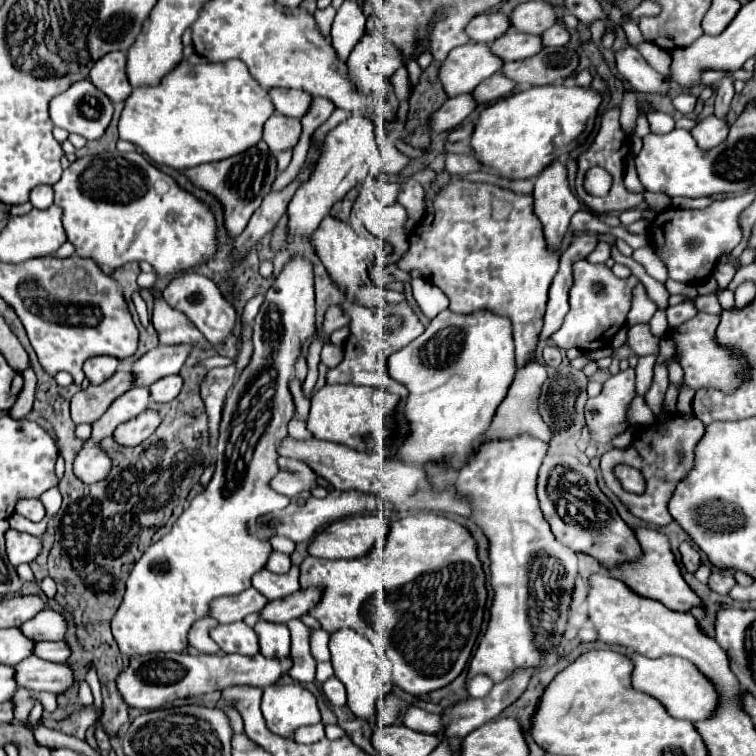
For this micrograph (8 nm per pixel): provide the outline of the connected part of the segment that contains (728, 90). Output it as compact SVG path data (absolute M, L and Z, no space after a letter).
M724 77L718 82L718 88L716 88L716 110L714 114L718 118L726 118L726 112L728 112L728 106L730 106L730 100L735 95L734 80L729 77Z

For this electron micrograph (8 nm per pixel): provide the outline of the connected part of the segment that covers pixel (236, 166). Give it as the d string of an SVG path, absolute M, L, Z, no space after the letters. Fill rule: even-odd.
M260 140L256 146L252 146L250 150L244 150L242 154L188 168L186 174L196 186L208 190L222 202L224 214L226 214L226 228L230 236L238 236L246 228L250 216L262 204L262 198L270 192L272 182L276 180L276 156L270 152L266 142Z

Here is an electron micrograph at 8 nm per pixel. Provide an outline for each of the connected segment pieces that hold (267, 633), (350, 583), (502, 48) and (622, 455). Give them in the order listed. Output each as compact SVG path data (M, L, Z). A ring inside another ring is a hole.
M258 622L254 632L260 638L260 654L266 658L286 658L290 654L290 630L286 624Z
M418 512L390 522L390 532L384 544L374 546L362 558L304 558L300 568L300 588L306 590L306 586L322 586L322 602L318 602L314 610L310 610L310 616L314 616L328 634L342 628L352 628L358 630L358 634L362 634L362 628L354 626L354 614L360 614L362 606L358 604L358 600L380 598L384 602L384 606L388 608L386 656L392 662L392 682L416 698L448 686L464 670L472 654L474 642L478 640L486 606L484 572L480 560L476 558L474 538L458 522L432 512Z
M508 30L506 34L502 34L500 38L496 38L490 44L490 52L498 54L498 58L502 58L506 62L530 58L530 56L538 54L538 50L542 50L540 36L520 34L520 32L512 32L512 30Z
M656 364L654 366L654 382L652 382L652 388L644 396L646 404L654 412L654 422L648 424L648 426L644 426L644 430L638 428L634 440L630 442L630 446L620 448L620 450L618 448L612 448L610 452L606 452L600 458L600 470L602 470L602 478L604 478L606 486L620 498L620 502L634 516L638 516L640 520L644 520L648 524L654 524L658 528L662 528L662 526L666 526L666 524L672 522L672 518L668 514L668 500L670 500L670 496L672 496L678 480L682 476L686 476L686 472L692 468L694 446L698 444L698 440L704 434L704 424L696 416L686 418L686 416L680 416L680 414L672 416L672 414L664 412L662 400L664 400L666 388L668 388L668 372L666 372L666 366ZM622 462L638 468L642 472L642 476L646 478L646 492L642 496L626 494L624 490L618 488L618 480L612 474L612 466L614 464L622 464Z

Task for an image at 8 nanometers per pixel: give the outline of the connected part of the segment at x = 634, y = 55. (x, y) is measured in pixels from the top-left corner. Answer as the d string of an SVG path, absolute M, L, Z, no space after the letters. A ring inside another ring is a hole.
M624 48L614 52L614 66L616 66L616 72L628 84L632 84L634 90L658 92L658 94L666 94L668 90L666 76L652 70L648 62L640 56L640 52L634 48Z

